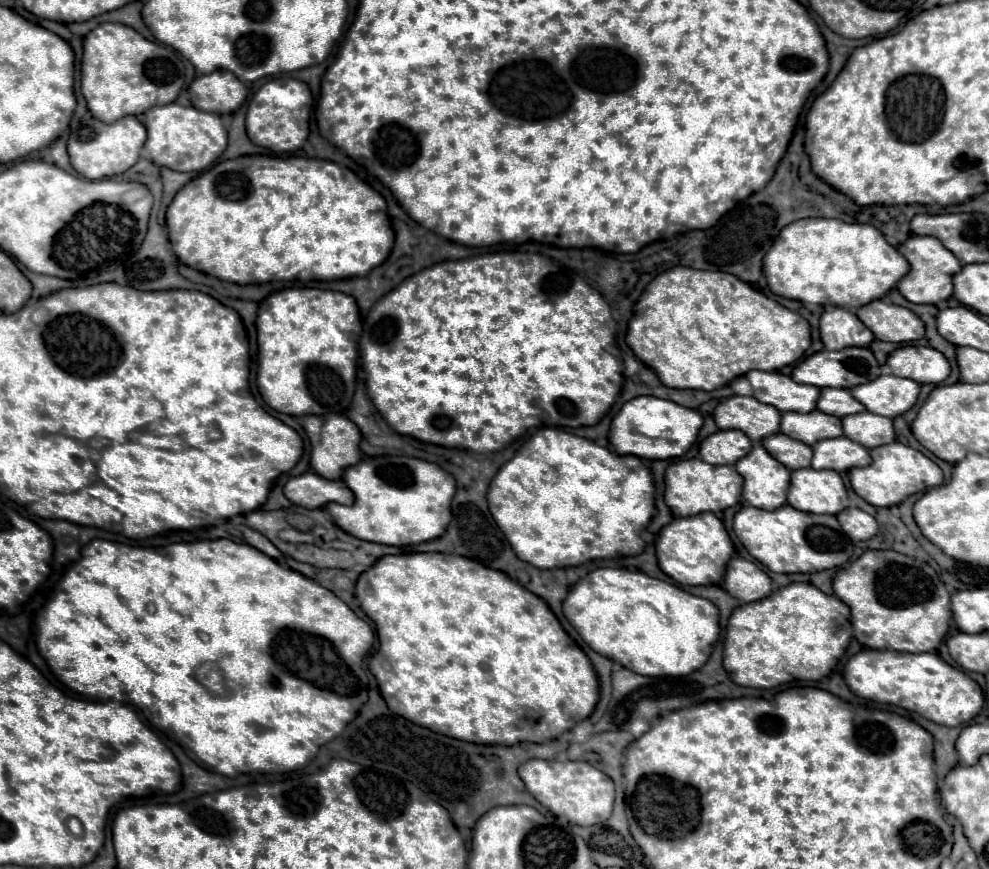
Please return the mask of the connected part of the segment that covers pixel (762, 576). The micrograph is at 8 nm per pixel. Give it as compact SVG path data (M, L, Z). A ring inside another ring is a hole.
M734 555L726 567L724 589L744 603L760 601L760 597L772 593L772 579L756 563Z

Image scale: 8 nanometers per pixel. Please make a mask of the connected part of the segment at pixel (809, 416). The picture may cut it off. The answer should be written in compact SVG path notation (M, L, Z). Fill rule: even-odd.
M818 409L802 415L802 413L782 413L780 431L796 441L802 441L806 445L814 445L822 439L834 439L842 437L842 421L838 417L820 413Z

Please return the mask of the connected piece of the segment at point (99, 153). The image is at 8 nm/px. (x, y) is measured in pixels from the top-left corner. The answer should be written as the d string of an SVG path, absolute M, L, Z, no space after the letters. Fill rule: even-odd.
M92 115L82 119L82 125L72 131L68 139L68 155L72 167L86 179L104 179L128 171L140 157L140 149L146 141L146 129L136 117L122 117L112 125L96 121Z

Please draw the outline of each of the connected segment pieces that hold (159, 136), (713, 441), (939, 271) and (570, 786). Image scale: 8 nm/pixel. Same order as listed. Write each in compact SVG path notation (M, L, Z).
M168 103L162 107L152 107L142 115L148 129L148 141L144 153L160 167L174 171L204 171L212 167L226 149L226 129L222 121L196 107L182 107L178 103Z
M736 429L716 431L700 445L700 457L710 465L734 465L740 457L746 457L752 449L752 441Z
M910 235L900 247L898 251L906 257L906 261L910 263L910 271L908 275L904 275L898 281L898 291L912 303L930 303L936 305L938 301L944 301L952 295L952 277L962 269L962 263L954 257L954 253L950 253L948 249L944 249L944 245L940 241L936 241L936 237L920 237L920 235Z
M530 759L518 767L526 789L556 817L566 817L574 825L590 827L604 823L614 809L614 781L586 761L544 761Z

